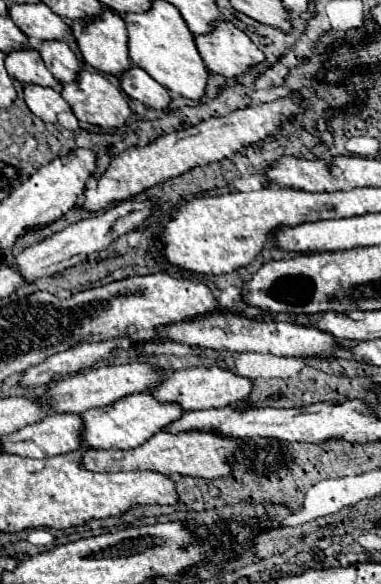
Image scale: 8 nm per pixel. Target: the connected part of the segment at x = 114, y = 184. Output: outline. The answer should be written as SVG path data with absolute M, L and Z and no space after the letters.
M281 97L273 103L265 103L263 107L257 109L237 109L225 117L219 119L207 119L201 121L199 125L193 125L183 131L175 131L169 135L161 135L153 143L145 147L131 147L123 151L121 155L113 157L109 169L103 173L99 179L99 185L95 189L85 191L85 201L83 207L89 211L101 211L109 203L125 201L141 191L161 185L193 167L203 167L213 161L221 161L235 151L239 151L245 145L251 145L259 139L265 139L267 135L273 135L279 127L279 123L295 113L301 113L303 109L299 107L297 99L293 97Z

